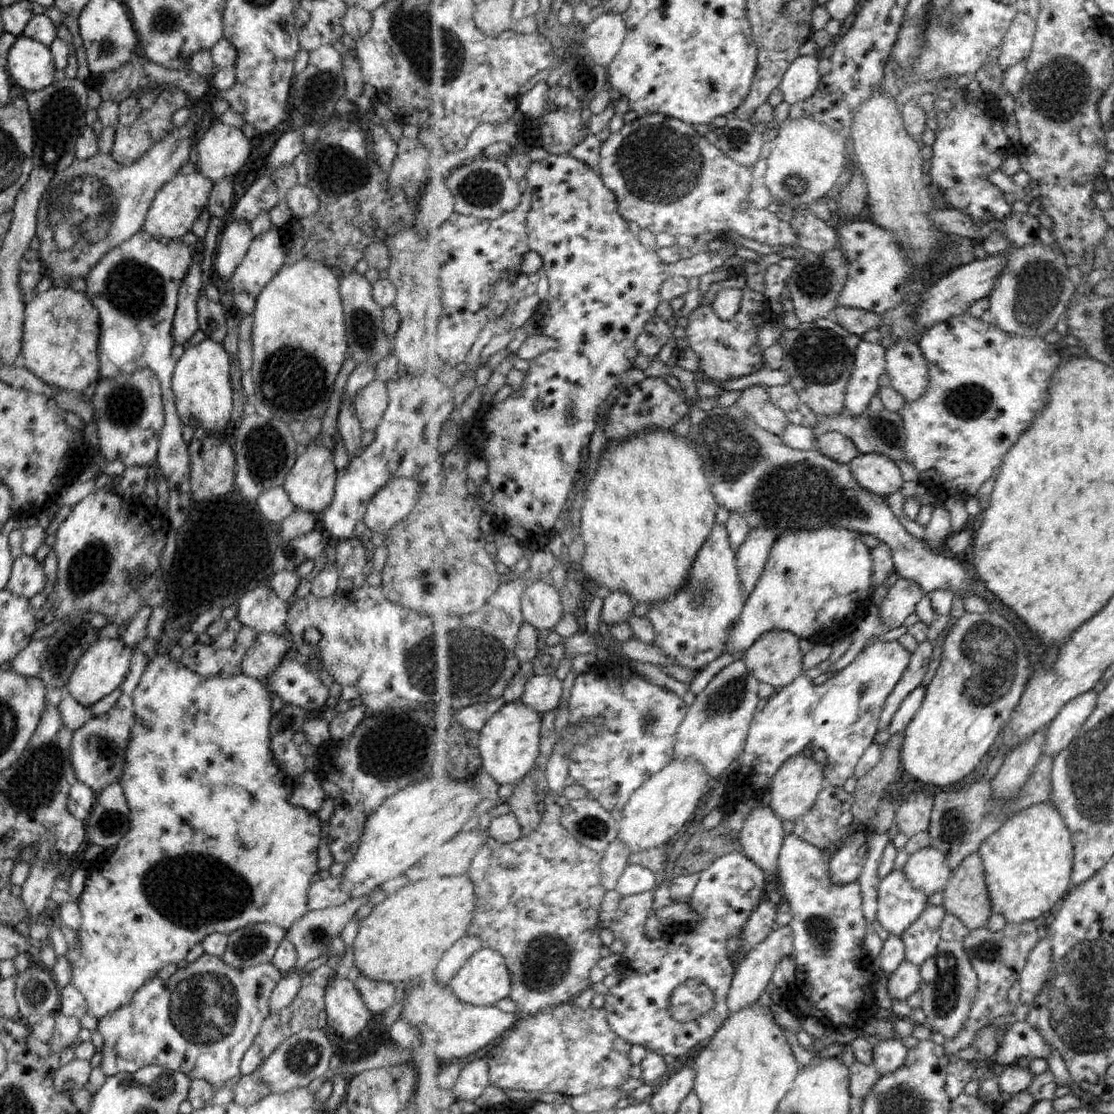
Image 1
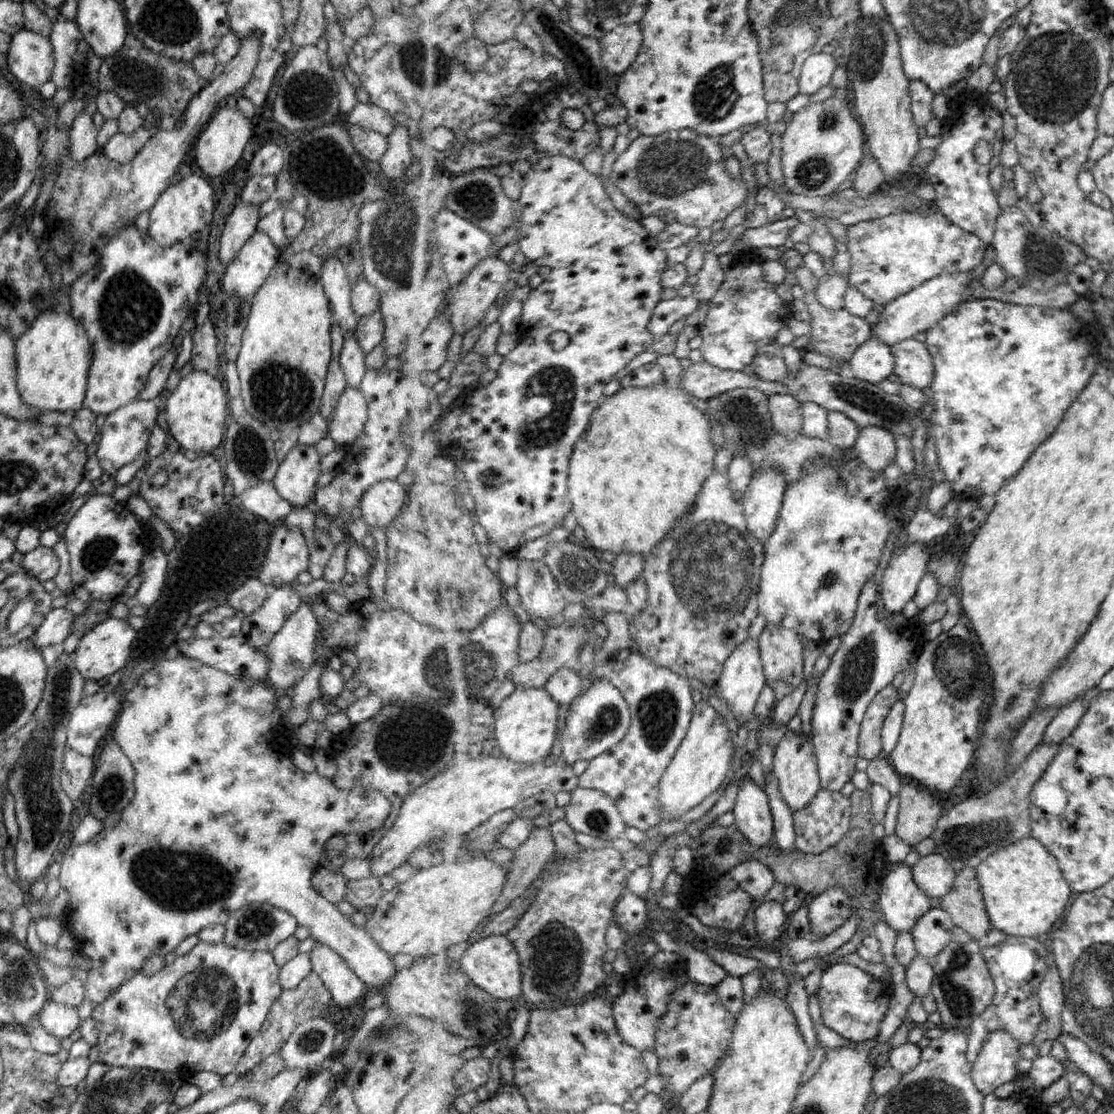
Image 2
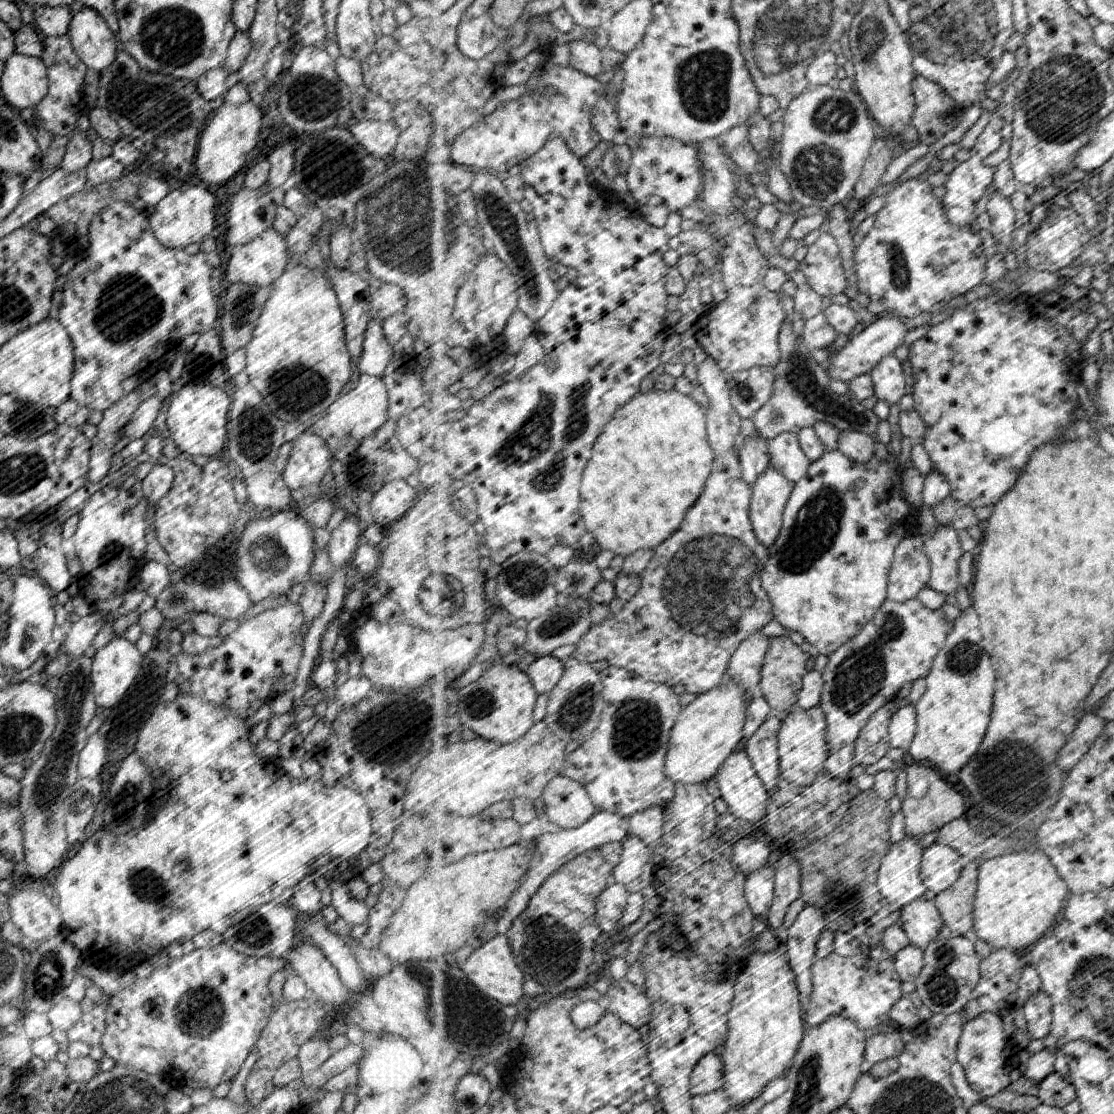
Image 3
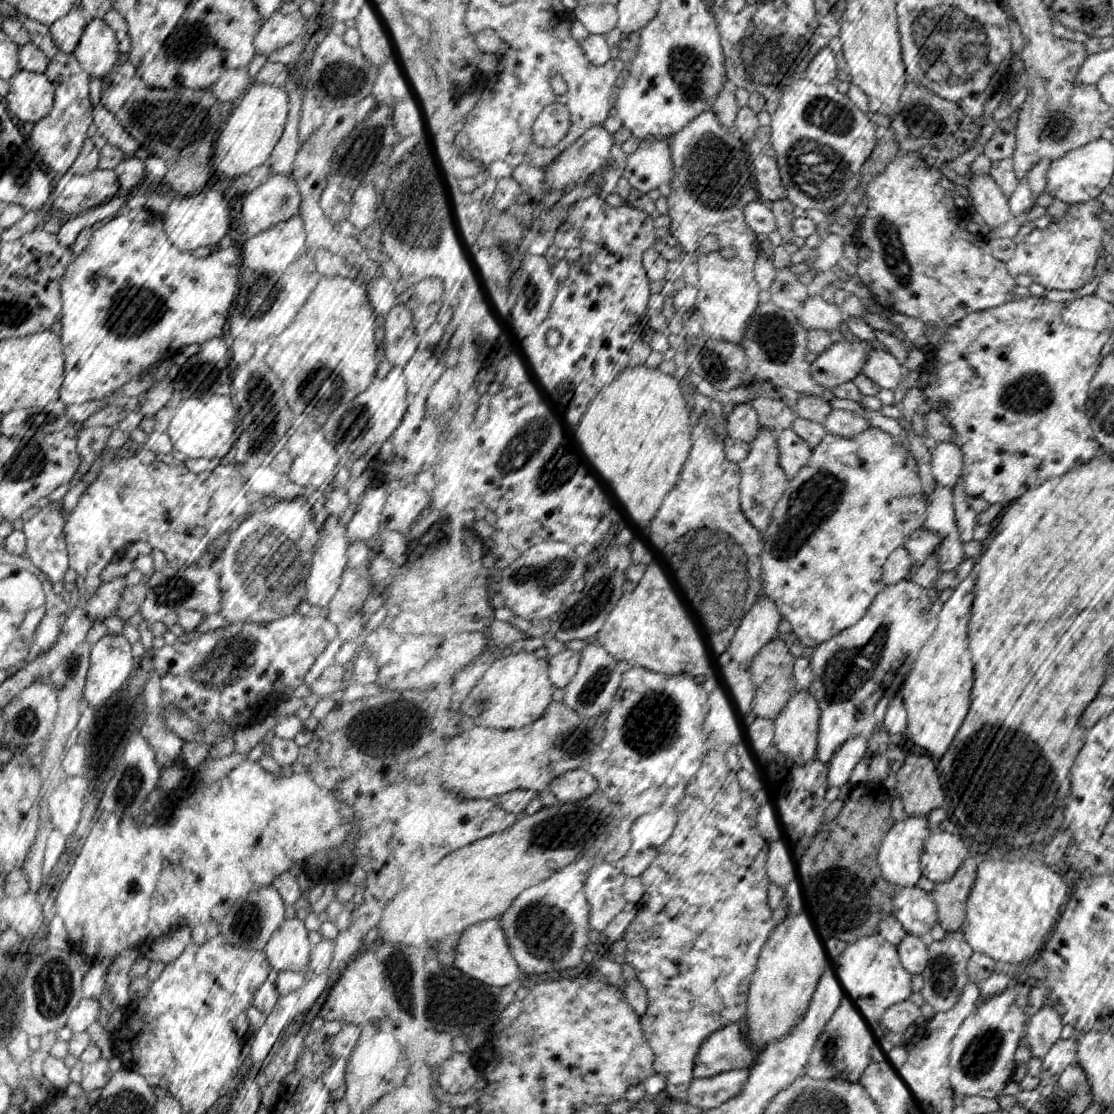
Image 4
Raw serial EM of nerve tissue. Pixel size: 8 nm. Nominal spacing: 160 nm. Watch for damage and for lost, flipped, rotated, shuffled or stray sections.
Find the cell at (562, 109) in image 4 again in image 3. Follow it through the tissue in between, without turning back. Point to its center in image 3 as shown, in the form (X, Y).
(523, 452)

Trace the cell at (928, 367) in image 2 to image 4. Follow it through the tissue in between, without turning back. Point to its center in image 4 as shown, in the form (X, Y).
(884, 368)

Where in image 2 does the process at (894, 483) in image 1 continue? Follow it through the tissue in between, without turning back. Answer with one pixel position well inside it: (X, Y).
(877, 447)

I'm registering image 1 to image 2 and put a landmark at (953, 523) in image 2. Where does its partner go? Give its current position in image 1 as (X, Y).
(958, 522)

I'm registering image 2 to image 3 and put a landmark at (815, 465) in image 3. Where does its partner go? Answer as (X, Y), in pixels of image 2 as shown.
(820, 444)

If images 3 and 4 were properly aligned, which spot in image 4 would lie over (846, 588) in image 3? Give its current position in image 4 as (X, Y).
(835, 581)

